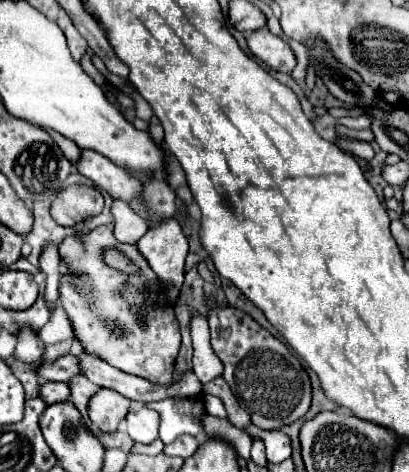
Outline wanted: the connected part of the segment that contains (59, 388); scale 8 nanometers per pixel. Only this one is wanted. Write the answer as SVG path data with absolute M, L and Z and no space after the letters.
M45 382L45 384L39 386L39 398L45 404L55 404L55 402L67 400L69 392L71 392L69 386L63 384L63 382Z

